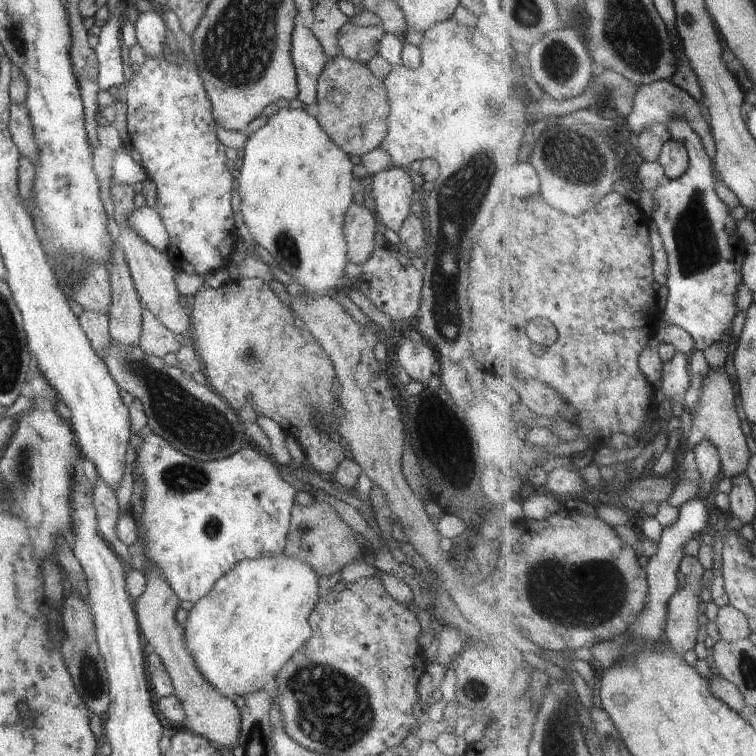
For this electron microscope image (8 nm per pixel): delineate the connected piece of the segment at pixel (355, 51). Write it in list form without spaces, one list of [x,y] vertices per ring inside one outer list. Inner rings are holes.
[[[348,22],[338,31],[338,42],[342,55],[359,63],[367,63],[377,54],[378,43],[385,30],[378,24],[372,27],[359,27]]]

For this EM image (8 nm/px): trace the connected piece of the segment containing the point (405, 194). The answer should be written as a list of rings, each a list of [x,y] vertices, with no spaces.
[[[392,166],[372,176],[367,185],[380,222],[384,222],[386,229],[396,232],[406,217],[412,214],[417,199],[411,172]]]

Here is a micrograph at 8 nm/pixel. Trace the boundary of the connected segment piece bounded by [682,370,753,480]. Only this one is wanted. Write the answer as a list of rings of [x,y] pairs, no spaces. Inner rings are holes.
[[[711,370],[708,378],[704,380],[704,387],[698,411],[694,416],[692,431],[690,436],[682,443],[696,449],[703,440],[710,439],[720,449],[723,456],[723,473],[725,477],[734,480],[740,475],[747,474],[753,455],[748,449],[748,440],[746,440],[744,428],[742,428],[742,418],[738,414],[739,402],[736,401],[736,388],[734,388],[734,383],[730,380],[726,370]]]

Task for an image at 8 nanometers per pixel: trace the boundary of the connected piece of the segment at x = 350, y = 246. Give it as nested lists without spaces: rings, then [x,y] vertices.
[[[364,204],[348,207],[343,222],[343,235],[347,244],[349,262],[363,265],[372,254],[376,221]]]

